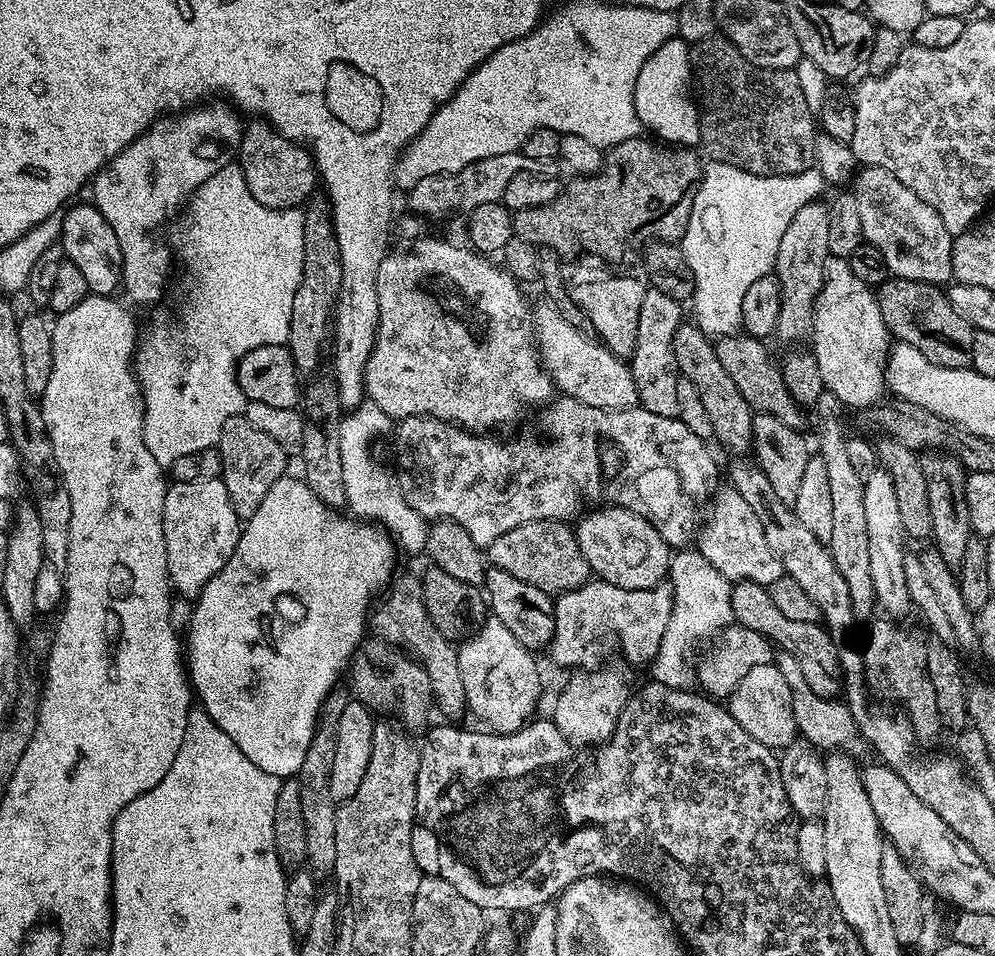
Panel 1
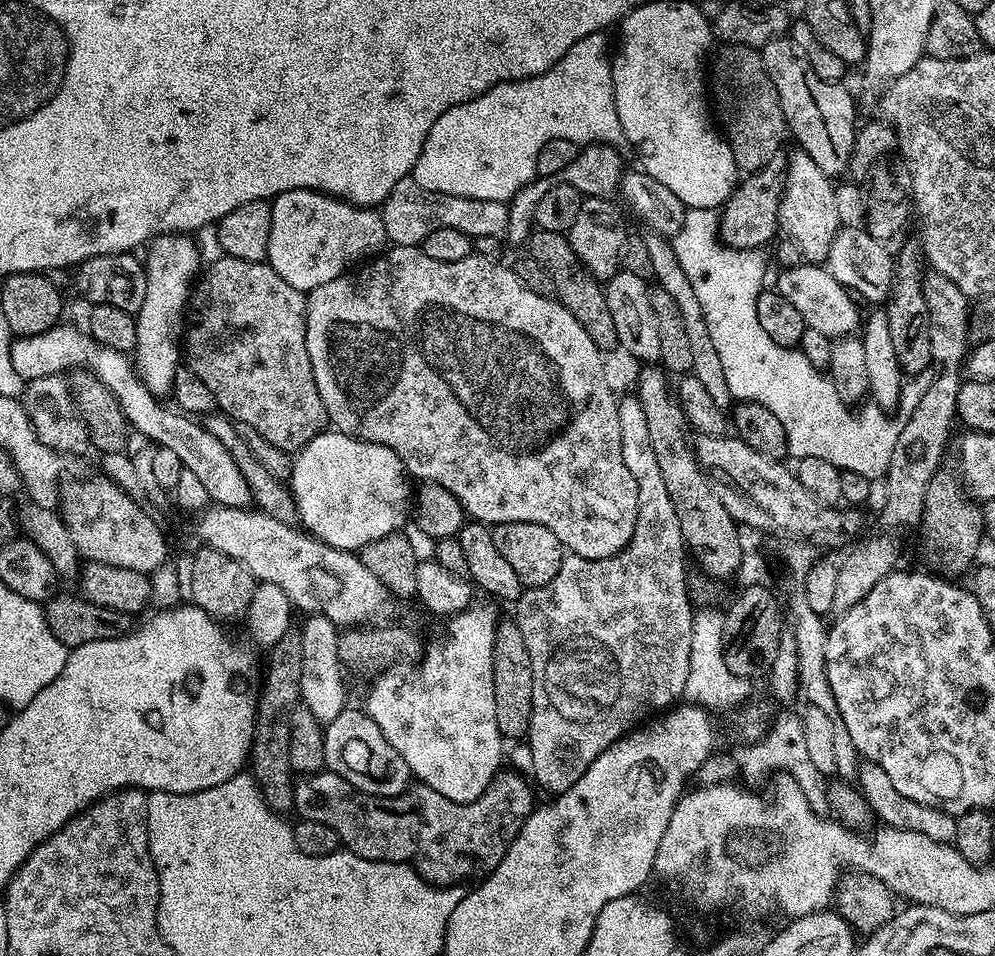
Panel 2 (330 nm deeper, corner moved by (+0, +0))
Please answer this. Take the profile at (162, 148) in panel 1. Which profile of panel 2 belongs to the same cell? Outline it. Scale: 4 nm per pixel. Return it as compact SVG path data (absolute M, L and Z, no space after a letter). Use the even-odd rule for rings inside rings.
M188 234L158 236L147 245L146 302L135 313L138 342L134 363L144 385L157 398L173 391L176 372L182 366L182 337L186 331L186 309L200 268L200 248Z

